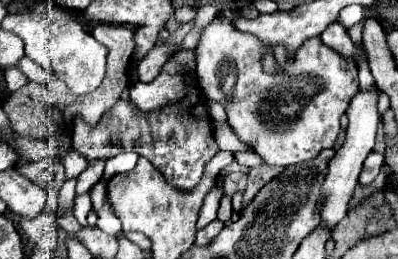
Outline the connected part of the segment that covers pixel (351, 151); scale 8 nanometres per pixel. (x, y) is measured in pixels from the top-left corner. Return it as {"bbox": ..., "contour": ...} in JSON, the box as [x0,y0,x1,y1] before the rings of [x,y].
{"bbox":[320,89,380,225],"contour":[[[358,89],[358,93],[354,95],[354,99],[348,105],[348,129],[346,129],[346,141],[344,145],[336,151],[336,155],[332,157],[330,165],[328,165],[328,175],[326,175],[326,185],[322,187],[322,211],[320,211],[320,221],[328,223],[328,225],[336,225],[338,221],[342,221],[348,213],[348,205],[354,193],[354,187],[358,185],[358,175],[362,169],[362,161],[366,159],[366,155],[374,149],[374,139],[376,139],[376,127],[380,121],[378,115],[378,89],[366,91],[366,89]]]}

